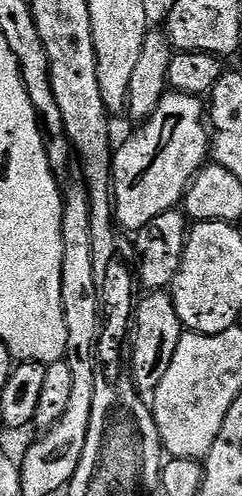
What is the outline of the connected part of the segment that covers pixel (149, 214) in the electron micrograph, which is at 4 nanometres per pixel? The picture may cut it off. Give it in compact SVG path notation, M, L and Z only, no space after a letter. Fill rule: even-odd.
M166 91L159 101L159 105L152 111L146 121L141 122L139 133L134 133L122 146L114 149L114 216L123 230L131 229L137 231L143 229L148 223L152 223L152 219L156 219L156 215L164 215L164 211L169 209L178 209L183 204L186 190L190 188L190 183L195 175L199 173L202 166L207 164L208 154L212 149L212 133L208 128L208 109L204 104L202 97L193 97L191 93L175 93Z

